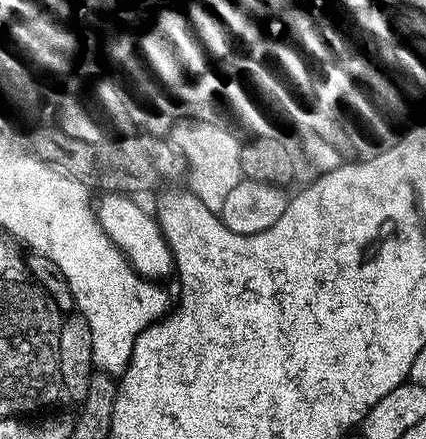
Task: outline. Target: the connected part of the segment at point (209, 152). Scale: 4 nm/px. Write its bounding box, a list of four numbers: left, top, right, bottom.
[170,119,241,212]

